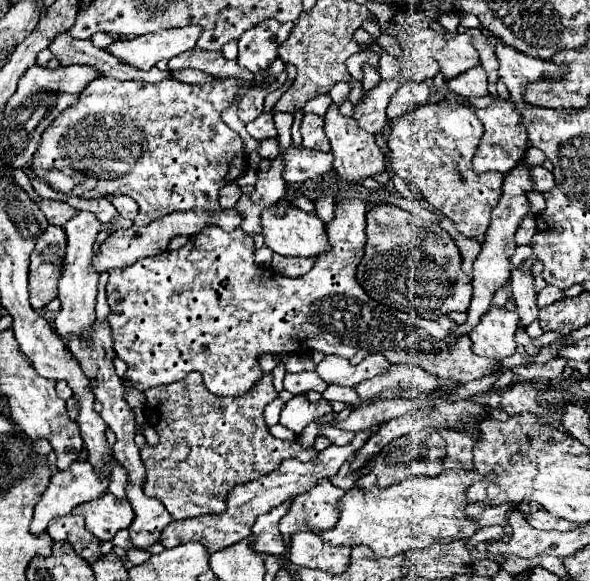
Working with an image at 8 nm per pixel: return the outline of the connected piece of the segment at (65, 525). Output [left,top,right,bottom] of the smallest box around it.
[48,514,102,564]

